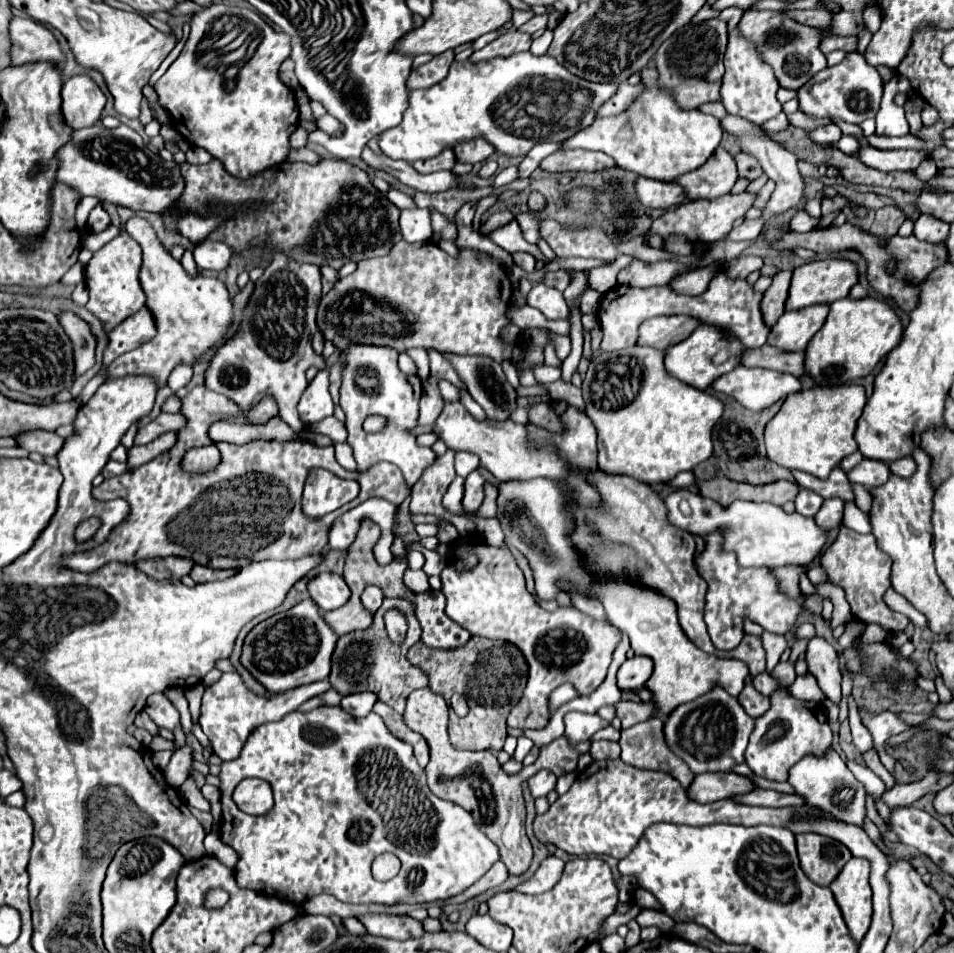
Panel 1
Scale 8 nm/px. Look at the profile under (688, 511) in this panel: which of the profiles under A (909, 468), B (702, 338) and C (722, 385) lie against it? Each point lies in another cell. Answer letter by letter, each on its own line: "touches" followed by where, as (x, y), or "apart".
A: apart
B: apart
C: apart

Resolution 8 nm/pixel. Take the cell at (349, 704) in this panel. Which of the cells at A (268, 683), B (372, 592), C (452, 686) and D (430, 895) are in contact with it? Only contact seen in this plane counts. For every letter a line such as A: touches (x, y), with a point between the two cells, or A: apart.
A: apart
B: apart
C: apart
D: touches (350, 713)

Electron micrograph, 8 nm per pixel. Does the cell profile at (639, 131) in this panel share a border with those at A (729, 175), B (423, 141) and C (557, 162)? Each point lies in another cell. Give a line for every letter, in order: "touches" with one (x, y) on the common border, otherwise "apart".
A: touches (701, 165)
B: touches (580, 129)
C: touches (593, 150)

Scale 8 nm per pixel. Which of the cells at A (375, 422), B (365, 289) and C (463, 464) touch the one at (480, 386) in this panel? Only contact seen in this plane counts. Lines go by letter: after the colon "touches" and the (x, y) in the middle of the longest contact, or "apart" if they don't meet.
A: apart
B: touches (474, 354)
C: apart

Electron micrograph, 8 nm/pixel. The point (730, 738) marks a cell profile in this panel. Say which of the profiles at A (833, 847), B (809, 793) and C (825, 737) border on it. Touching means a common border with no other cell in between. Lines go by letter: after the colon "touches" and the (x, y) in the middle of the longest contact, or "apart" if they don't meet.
A: apart
B: apart
C: touches (748, 740)

